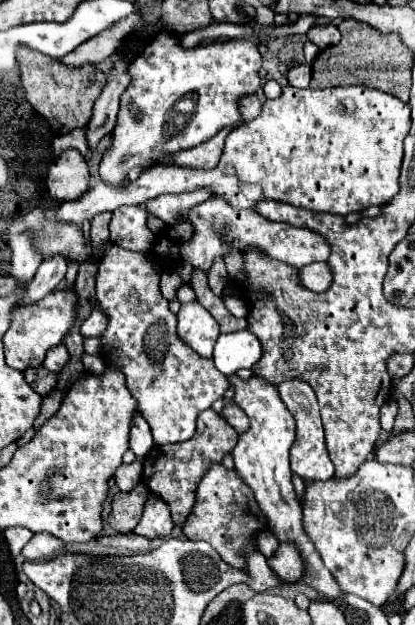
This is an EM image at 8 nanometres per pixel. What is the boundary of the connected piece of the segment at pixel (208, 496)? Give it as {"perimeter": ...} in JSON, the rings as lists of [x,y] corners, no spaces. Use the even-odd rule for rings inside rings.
{"perimeter":[[[212,465],[208,469],[208,473],[204,475],[204,479],[198,483],[198,489],[196,489],[196,505],[194,505],[194,511],[192,515],[188,517],[188,521],[184,523],[184,533],[188,539],[192,541],[208,541],[216,551],[220,551],[220,557],[232,565],[232,567],[244,567],[244,559],[238,557],[238,551],[244,543],[248,541],[254,541],[256,539],[256,533],[266,525],[266,515],[260,511],[250,487],[246,487],[246,483],[240,479],[240,475],[232,469],[224,469],[224,465]]]}

